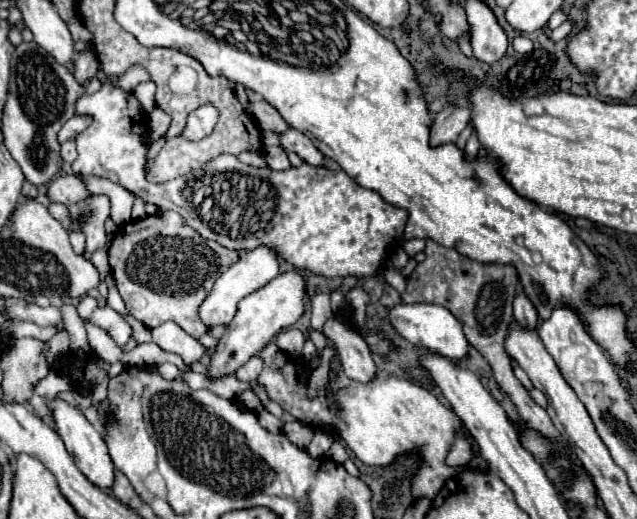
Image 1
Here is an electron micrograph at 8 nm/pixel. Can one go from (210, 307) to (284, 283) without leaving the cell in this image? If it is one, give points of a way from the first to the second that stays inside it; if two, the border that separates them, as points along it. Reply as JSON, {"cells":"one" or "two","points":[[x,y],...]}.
{"cells":"two","points":[[230,322],[236,314],[238,303],[244,297],[251,295],[254,291],[258,291],[258,289],[262,289],[264,285],[273,281],[281,272]]}

